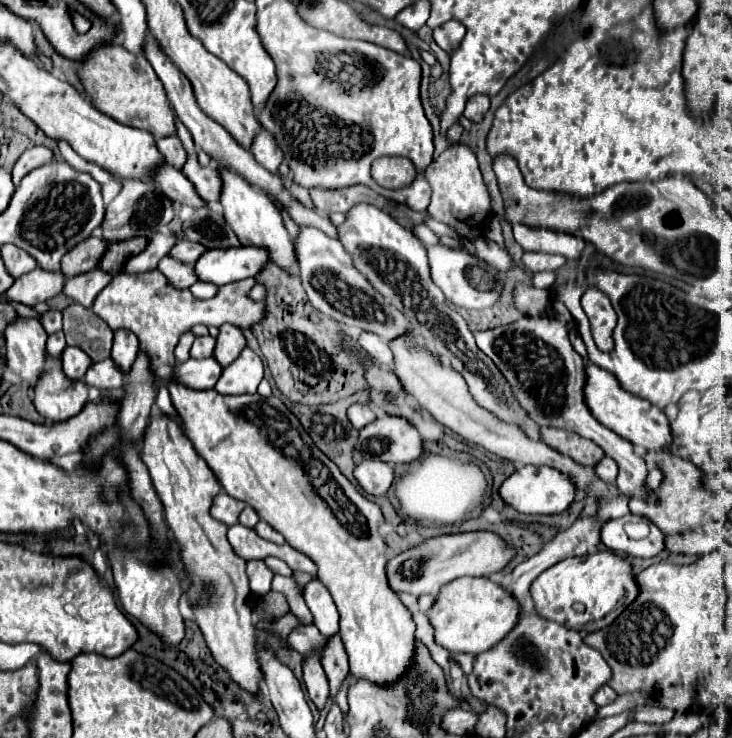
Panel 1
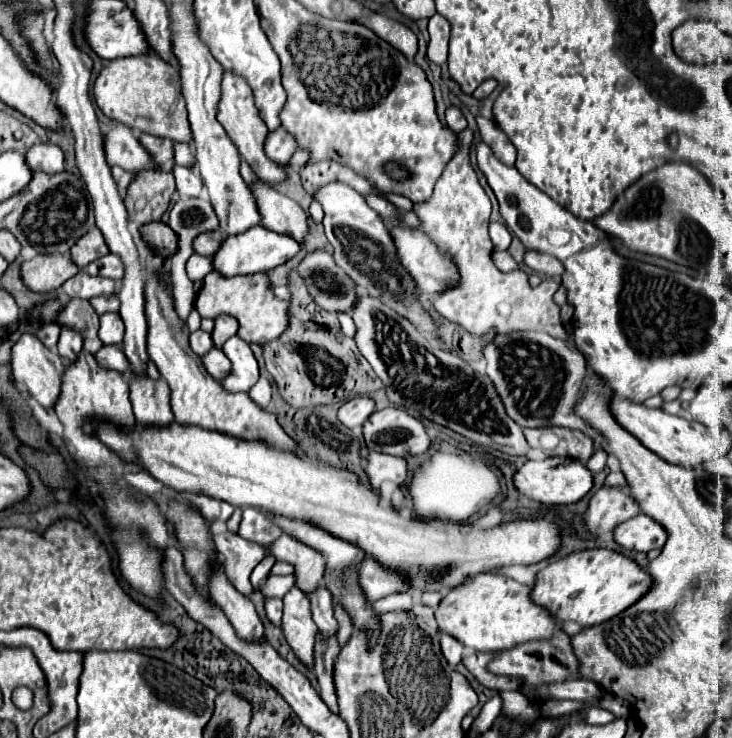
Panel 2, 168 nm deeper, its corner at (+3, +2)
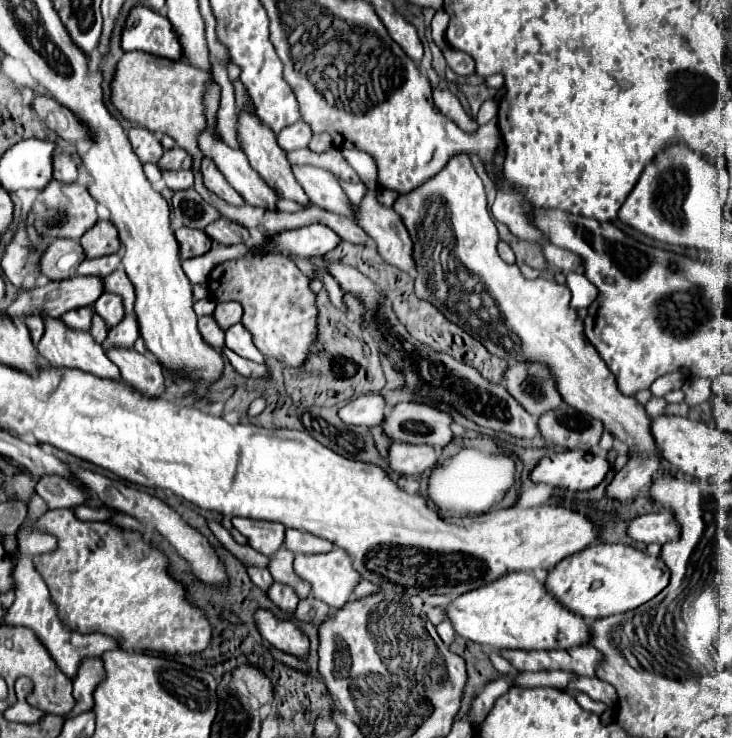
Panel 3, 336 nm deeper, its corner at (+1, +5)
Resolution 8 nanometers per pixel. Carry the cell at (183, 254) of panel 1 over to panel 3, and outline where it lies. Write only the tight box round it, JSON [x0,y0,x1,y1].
[205,218,249,246]

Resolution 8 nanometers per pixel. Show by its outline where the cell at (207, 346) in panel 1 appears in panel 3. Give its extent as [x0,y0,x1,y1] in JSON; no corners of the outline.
[199,316,225,348]

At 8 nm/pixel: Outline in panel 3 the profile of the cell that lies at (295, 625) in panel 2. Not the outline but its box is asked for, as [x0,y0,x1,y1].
[267,582,299,614]

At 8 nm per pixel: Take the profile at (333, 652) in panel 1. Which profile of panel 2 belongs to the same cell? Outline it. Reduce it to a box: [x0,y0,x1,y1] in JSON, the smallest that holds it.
[307,585,337,635]

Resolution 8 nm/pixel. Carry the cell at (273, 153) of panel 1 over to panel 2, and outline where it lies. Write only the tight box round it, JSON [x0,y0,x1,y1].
[265,127,299,163]

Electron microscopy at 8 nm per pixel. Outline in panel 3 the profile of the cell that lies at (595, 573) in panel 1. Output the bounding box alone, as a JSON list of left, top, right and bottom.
[545,544,669,618]

